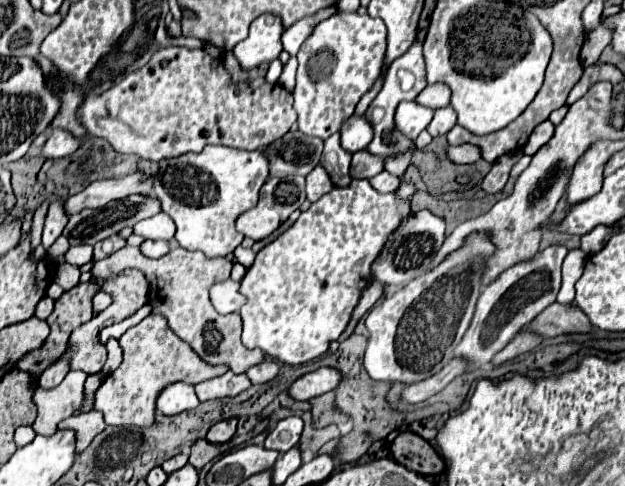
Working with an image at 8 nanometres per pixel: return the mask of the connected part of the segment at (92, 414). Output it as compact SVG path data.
M90 410L90 412L78 414L78 416L70 416L68 420L60 422L60 428L76 430L76 450L82 452L84 448L88 448L88 444L94 440L94 436L106 428L106 424L98 410Z

